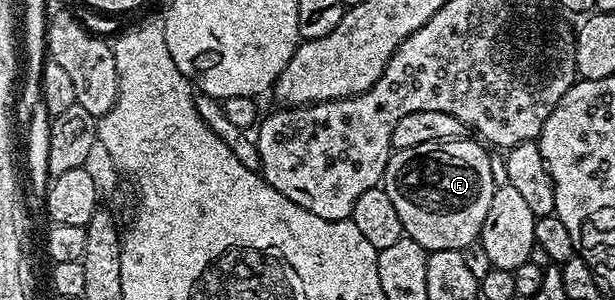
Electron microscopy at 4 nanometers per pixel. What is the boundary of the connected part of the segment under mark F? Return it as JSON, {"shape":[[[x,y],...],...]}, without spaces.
{"shape":[[[470,136],[447,138],[428,144],[416,144],[416,148],[394,150],[390,155],[380,185],[388,192],[392,205],[400,215],[405,237],[416,240],[416,244],[420,244],[427,252],[463,251],[468,244],[479,241],[484,216],[488,216],[488,208],[492,204],[496,181],[494,182],[494,166],[486,155],[487,147],[481,141],[478,142],[473,142]]]}

